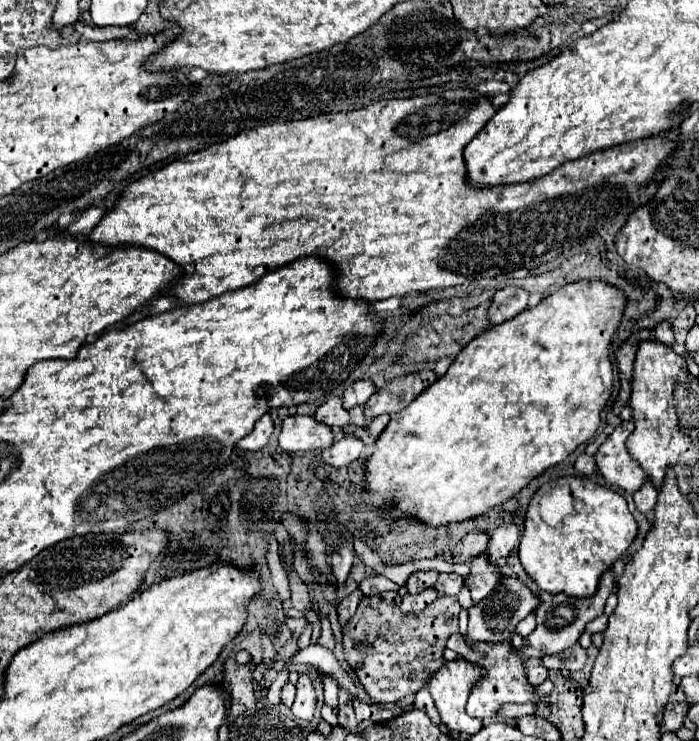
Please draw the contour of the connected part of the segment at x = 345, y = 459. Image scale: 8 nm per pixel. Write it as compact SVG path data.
M348 434L342 440L334 442L330 448L322 450L322 460L334 468L342 468L358 460L362 452L364 452L364 442L358 436Z

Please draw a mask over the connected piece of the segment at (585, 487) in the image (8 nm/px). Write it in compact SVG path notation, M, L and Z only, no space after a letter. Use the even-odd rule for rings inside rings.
M566 476L542 484L534 494L526 512L518 556L524 570L540 586L540 590L546 590L550 594L566 594L572 598L590 598L598 590L602 574L610 570L618 558L626 556L626 550L636 540L636 534L638 534L636 520L630 514L622 494L606 486L600 486L588 478Z

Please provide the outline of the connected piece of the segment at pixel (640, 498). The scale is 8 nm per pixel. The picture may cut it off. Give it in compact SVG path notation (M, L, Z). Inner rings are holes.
M646 480L644 486L638 492L634 492L634 504L636 504L636 508L642 514L650 514L654 504L656 504L656 494L658 494L658 490L652 486L650 480Z

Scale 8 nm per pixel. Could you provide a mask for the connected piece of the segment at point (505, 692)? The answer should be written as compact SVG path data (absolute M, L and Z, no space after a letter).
M452 634L448 638L446 648L456 650L462 658L466 658L466 660L470 660L474 664L480 664L486 670L486 676L474 686L474 690L472 690L472 694L468 698L468 704L466 704L468 716L480 718L480 720L490 720L490 718L496 718L500 708L504 704L508 704L508 702L514 702L514 704L532 702L534 706L538 706L538 702L546 698L546 696L540 696L536 692L536 688L528 682L526 668L524 668L520 656L516 656L516 652L512 650L512 646L508 642L504 642L504 644L476 644L474 648L470 648L464 642L462 634Z

